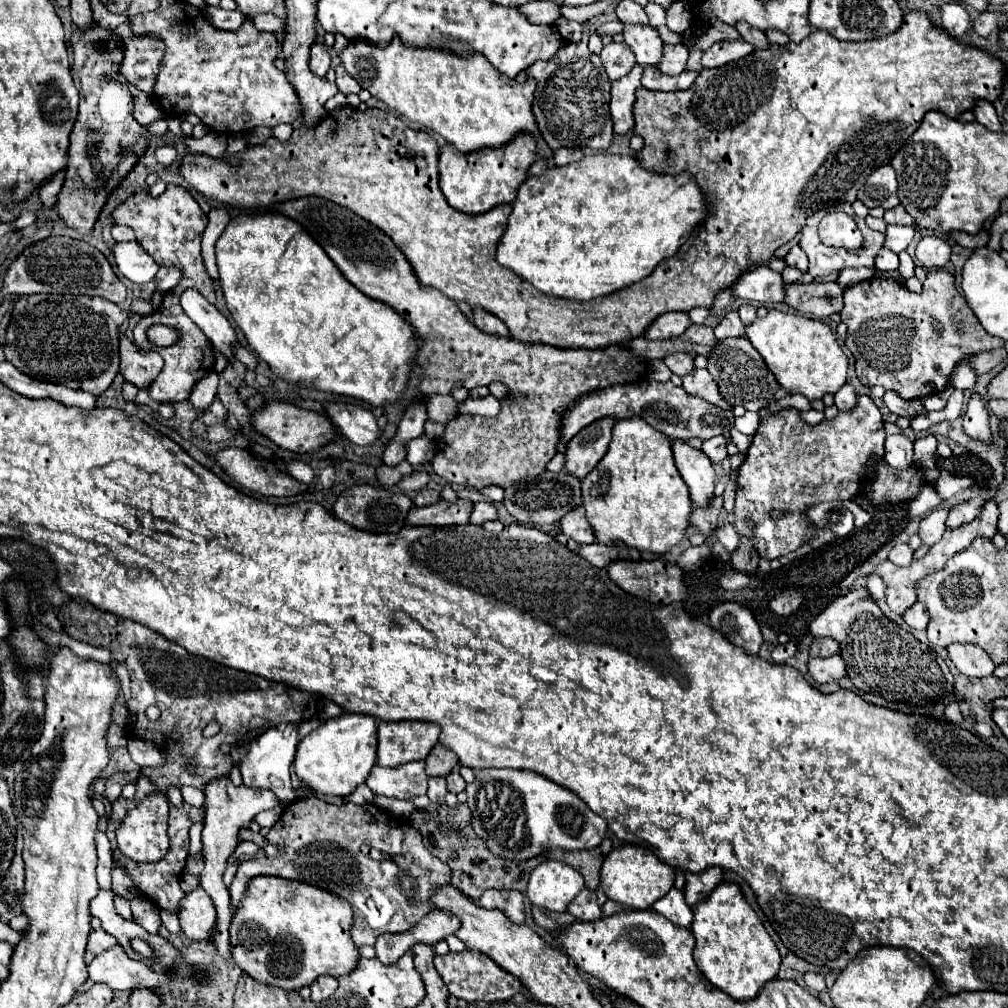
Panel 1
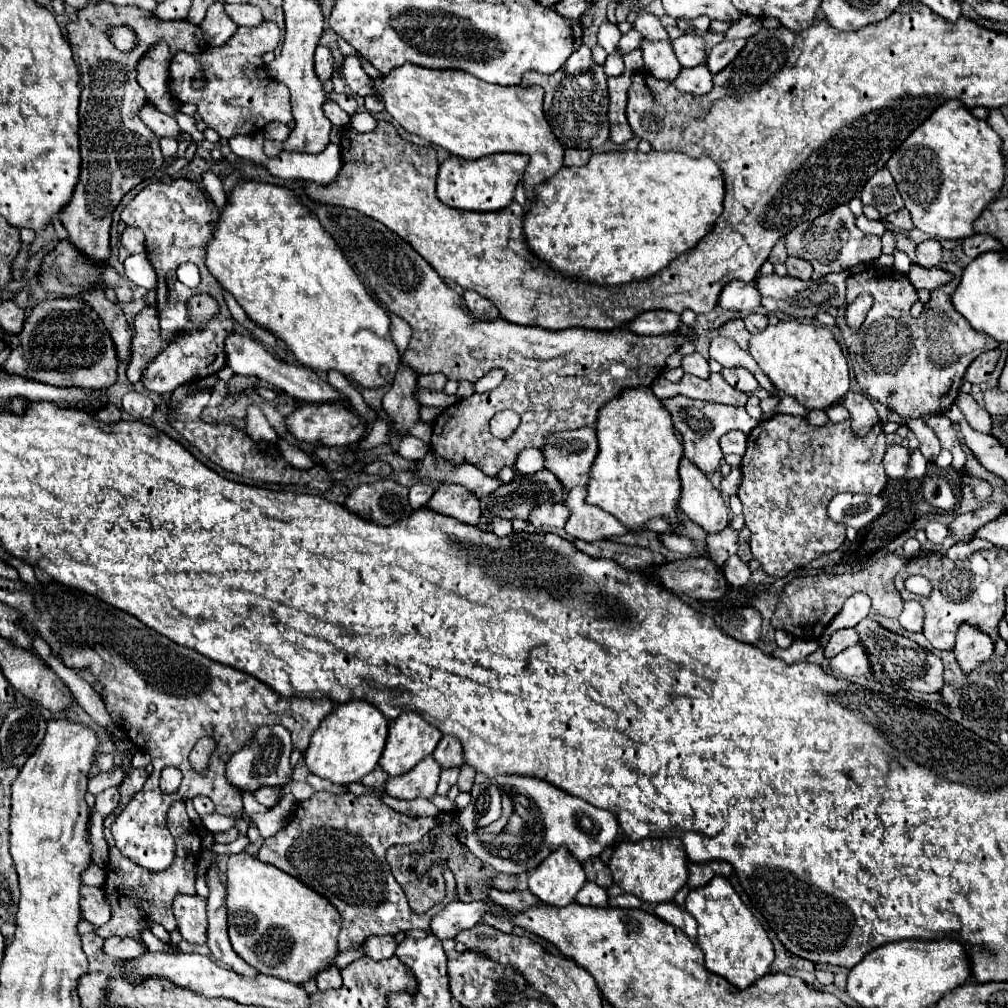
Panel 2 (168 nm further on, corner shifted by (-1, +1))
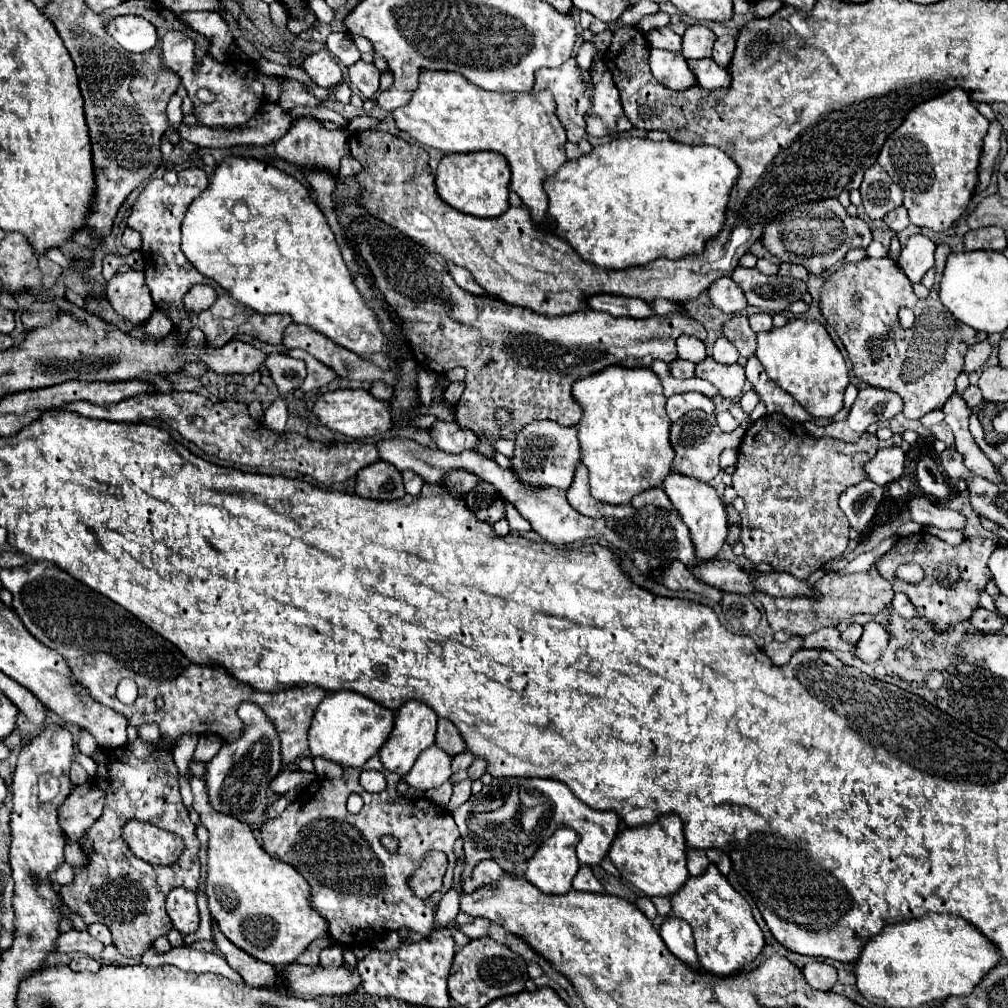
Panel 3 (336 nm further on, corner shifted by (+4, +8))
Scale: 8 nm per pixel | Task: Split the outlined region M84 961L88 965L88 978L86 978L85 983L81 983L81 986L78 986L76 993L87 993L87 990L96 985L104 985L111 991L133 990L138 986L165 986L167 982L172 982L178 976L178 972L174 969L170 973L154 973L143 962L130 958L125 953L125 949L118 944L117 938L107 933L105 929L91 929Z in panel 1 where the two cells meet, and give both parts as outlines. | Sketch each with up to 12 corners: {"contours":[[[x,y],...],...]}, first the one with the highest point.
{"contours":[[[91,929],[84,955],[89,965],[117,944],[105,929]],[[117,944],[88,965],[76,993],[165,986],[178,972],[154,973]]]}

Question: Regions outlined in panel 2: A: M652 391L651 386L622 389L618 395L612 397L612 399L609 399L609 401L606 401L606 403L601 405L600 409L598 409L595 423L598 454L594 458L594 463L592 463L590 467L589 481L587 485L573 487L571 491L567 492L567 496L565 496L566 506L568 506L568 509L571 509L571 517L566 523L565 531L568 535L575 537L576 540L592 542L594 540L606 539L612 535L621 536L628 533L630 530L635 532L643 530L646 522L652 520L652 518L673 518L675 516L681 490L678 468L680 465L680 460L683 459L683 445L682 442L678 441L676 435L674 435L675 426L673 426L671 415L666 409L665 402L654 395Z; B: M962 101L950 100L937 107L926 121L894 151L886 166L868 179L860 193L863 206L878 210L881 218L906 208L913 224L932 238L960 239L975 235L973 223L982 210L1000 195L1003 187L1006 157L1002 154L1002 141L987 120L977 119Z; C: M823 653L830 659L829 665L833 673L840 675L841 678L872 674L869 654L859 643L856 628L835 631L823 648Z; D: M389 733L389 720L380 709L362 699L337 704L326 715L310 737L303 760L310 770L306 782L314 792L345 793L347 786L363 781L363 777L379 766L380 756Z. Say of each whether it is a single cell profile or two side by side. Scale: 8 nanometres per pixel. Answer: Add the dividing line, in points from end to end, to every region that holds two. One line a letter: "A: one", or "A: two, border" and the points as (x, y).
A: two, border (587, 485), (585, 500), (615, 516), (629, 530)
B: two, border (886, 166), (895, 187), (905, 207)
C: two, border (858, 643), (844, 648), (829, 658)
D: two, border (310, 772), (331, 780), (336, 784), (344, 784), (346, 786)

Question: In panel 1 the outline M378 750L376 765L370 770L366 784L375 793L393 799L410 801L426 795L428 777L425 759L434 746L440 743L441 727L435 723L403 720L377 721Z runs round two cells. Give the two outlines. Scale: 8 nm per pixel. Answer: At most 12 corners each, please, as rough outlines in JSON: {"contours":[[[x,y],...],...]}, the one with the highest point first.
{"contours":[[[377,721],[376,765],[427,758],[440,743],[435,723]],[[425,761],[374,765],[366,784],[403,801],[426,795]]]}

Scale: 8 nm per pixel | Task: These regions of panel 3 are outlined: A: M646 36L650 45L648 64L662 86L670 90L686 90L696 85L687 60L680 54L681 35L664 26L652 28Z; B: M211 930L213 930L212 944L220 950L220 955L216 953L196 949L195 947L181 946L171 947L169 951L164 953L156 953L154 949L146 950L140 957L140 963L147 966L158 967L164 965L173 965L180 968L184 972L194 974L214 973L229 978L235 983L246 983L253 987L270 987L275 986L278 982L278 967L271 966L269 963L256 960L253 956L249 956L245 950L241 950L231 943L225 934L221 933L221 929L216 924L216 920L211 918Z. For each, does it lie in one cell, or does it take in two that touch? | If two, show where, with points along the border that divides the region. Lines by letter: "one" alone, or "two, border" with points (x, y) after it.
A: two, border (650, 47), (672, 50), (679, 53)
B: two, border (221, 954), (221, 957), (242, 977), (244, 982)

